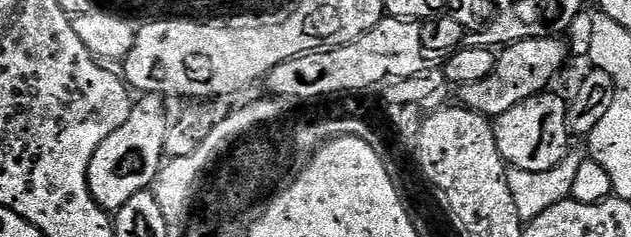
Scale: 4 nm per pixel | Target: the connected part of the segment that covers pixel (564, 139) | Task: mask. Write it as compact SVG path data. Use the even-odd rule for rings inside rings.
M550 93L537 94L520 104L516 104L516 108L508 108L508 112L501 114L494 122L496 144L500 148L507 167L523 169L524 172L548 172L549 169L559 166L571 153L570 141L572 141L572 135L566 119L567 99L564 100L560 95Z

